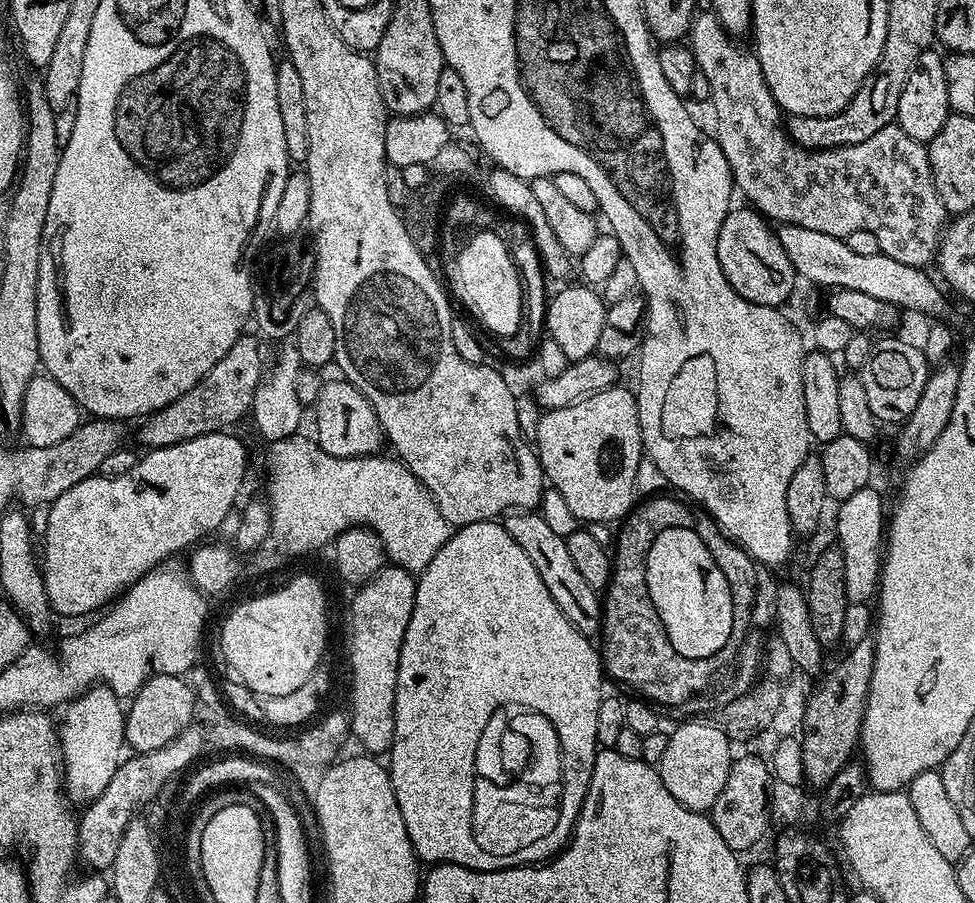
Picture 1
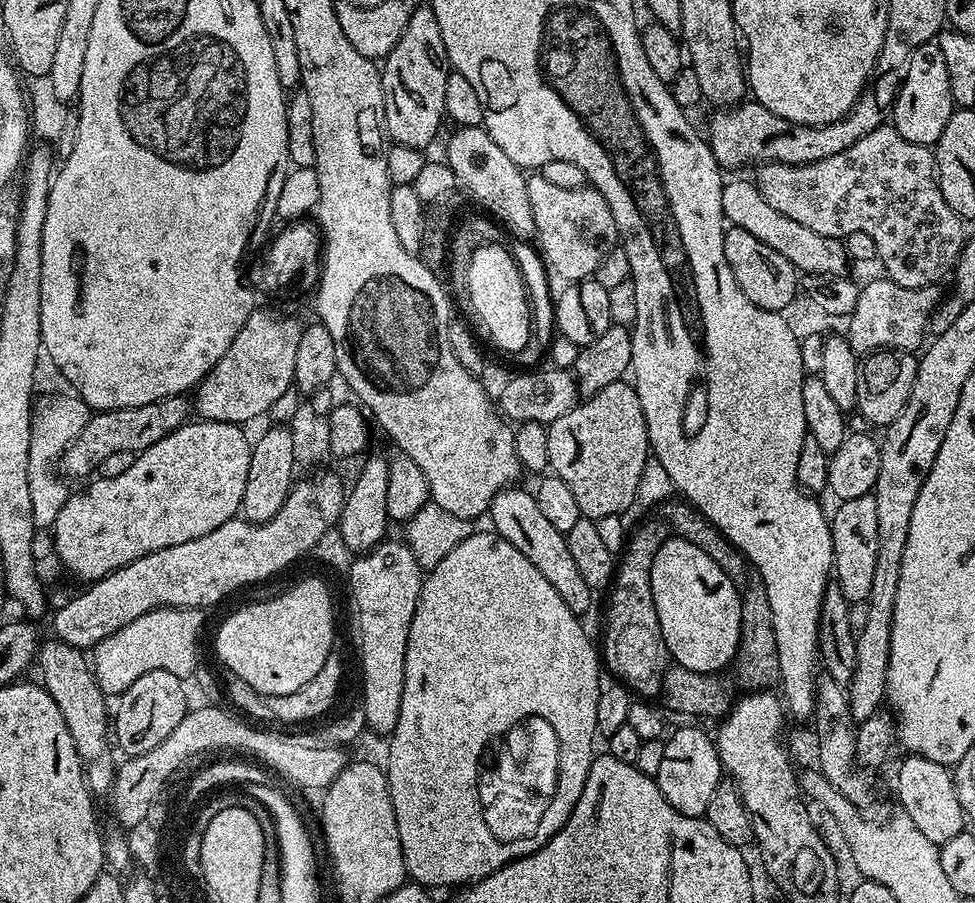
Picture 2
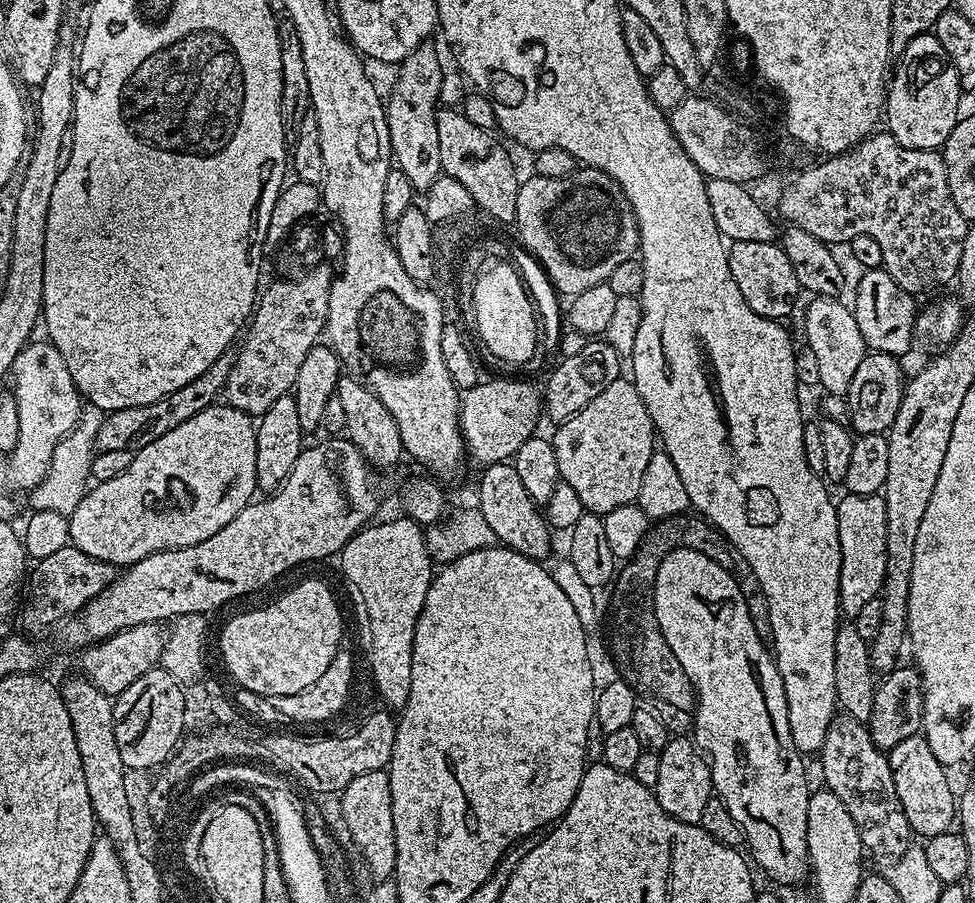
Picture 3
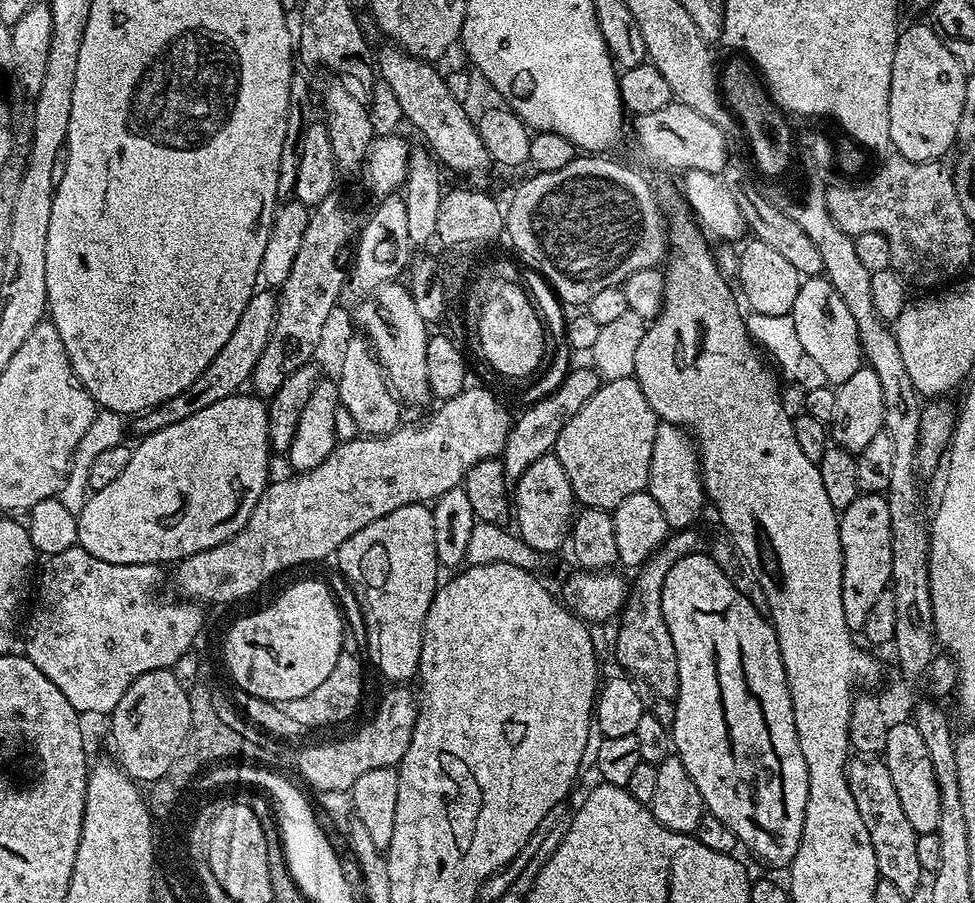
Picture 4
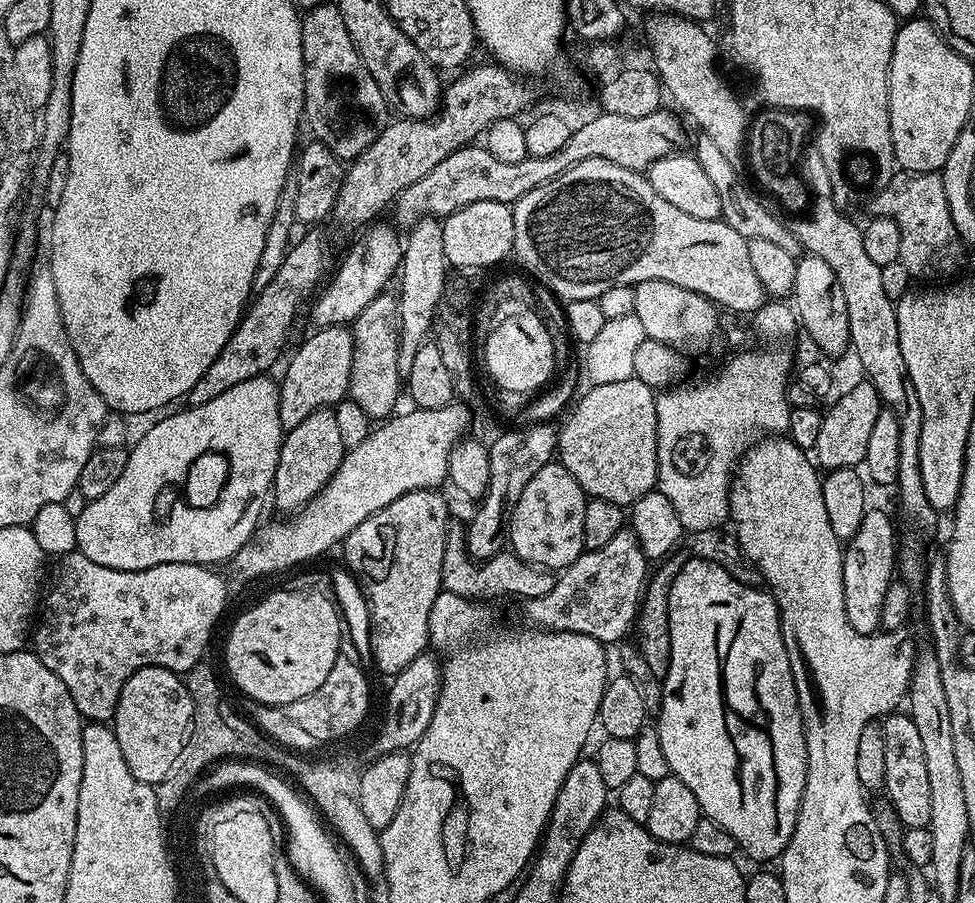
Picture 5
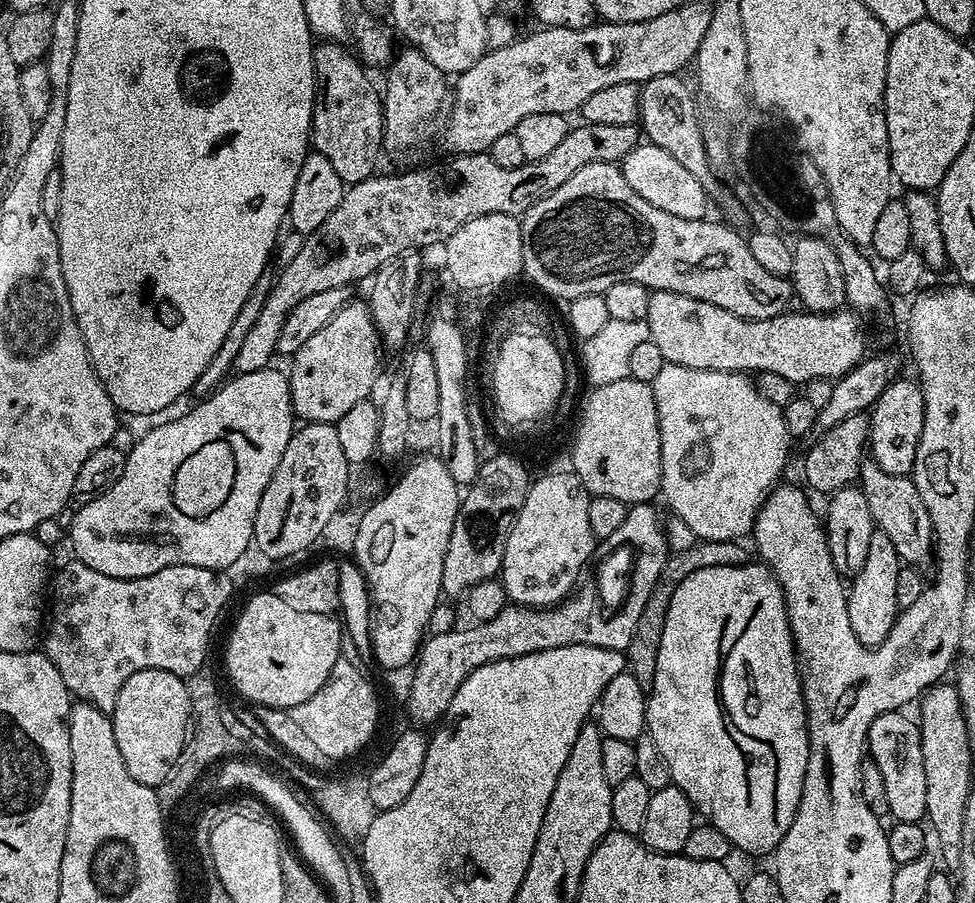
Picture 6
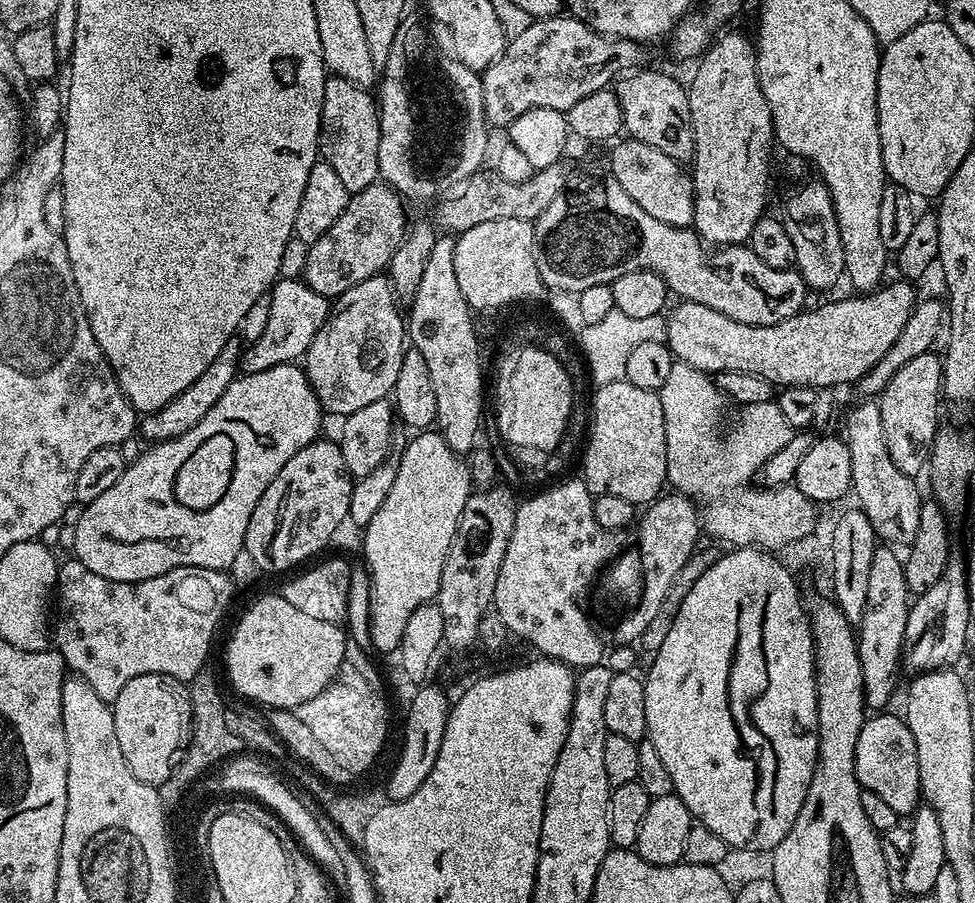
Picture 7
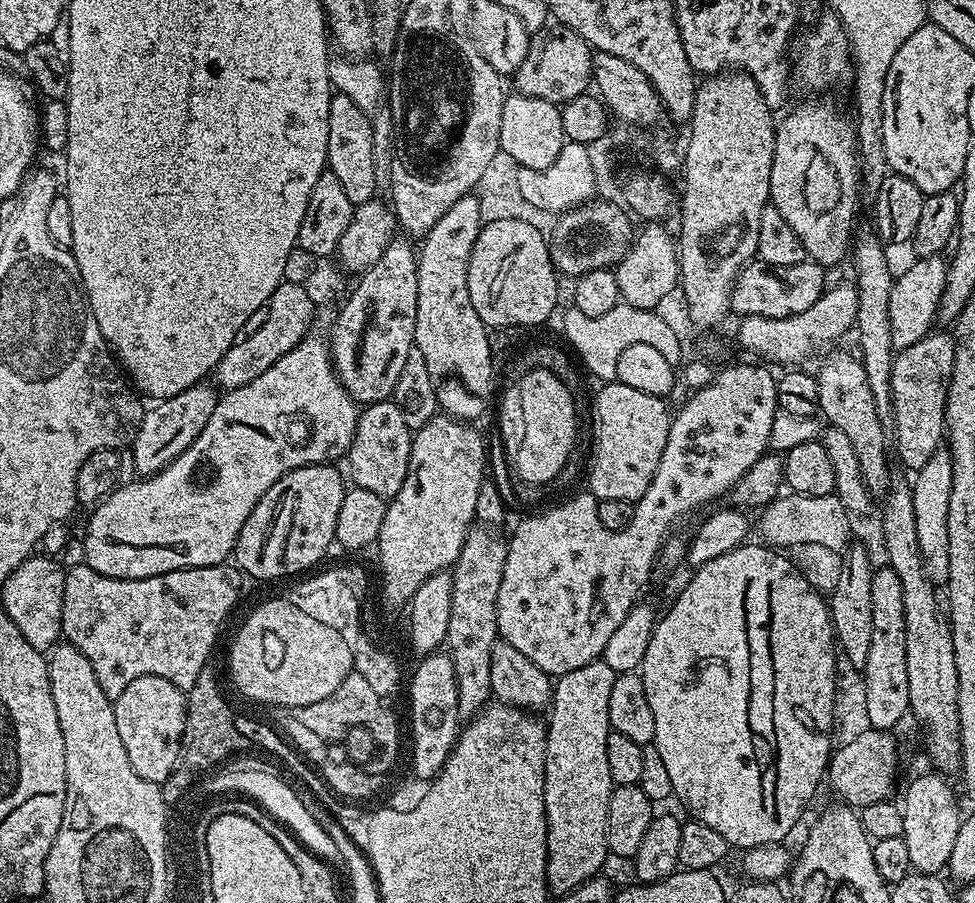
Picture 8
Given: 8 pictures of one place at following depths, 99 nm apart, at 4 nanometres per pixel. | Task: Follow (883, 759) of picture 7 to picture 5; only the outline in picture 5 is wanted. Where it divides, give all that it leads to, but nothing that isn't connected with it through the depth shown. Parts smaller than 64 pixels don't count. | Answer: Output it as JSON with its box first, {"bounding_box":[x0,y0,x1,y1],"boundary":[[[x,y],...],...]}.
{"bounding_box":[882,714,930,828],"boundary":[[[889,714],[883,717],[882,727],[886,738],[884,792],[888,796],[887,803],[895,819],[900,819],[904,828],[927,828],[930,822],[930,782],[926,775],[926,757],[918,730],[914,727],[912,717],[907,714]]]}

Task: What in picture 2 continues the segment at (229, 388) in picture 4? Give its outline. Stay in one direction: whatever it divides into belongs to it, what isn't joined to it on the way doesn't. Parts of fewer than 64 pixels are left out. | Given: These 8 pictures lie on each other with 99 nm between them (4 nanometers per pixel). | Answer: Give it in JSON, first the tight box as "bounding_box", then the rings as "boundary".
{"bounding_box":[62,394,190,478],"boundary":[[[184,394],[162,398],[158,404],[126,406],[89,415],[86,426],[82,426],[82,434],[78,434],[78,438],[74,438],[70,446],[66,446],[62,457],[63,475],[68,478],[88,475],[91,477],[99,473],[102,462],[107,457],[121,450],[130,450],[137,454],[145,452],[150,446],[154,446],[154,442],[166,438],[166,434],[178,430],[183,424],[189,423],[189,420],[190,400]]]}

